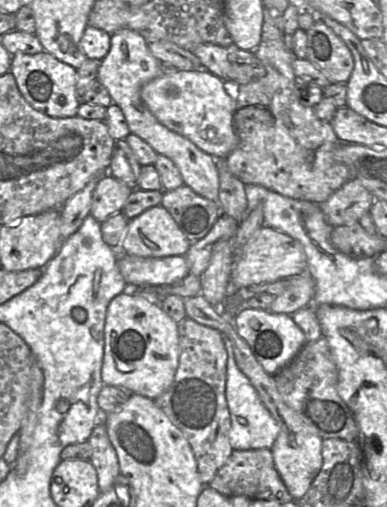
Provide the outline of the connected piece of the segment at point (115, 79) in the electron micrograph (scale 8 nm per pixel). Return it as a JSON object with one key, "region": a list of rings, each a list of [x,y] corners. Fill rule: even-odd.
{"region":[[[121,29],[111,34],[108,54],[100,61],[97,80],[108,90],[113,103],[117,104],[128,124],[131,133],[146,141],[157,154],[171,159],[181,172],[184,185],[207,199],[218,201],[219,172],[217,159],[199,149],[188,138],[168,129],[147,108],[141,97],[142,87],[160,76],[166,68],[152,55],[145,38],[131,29]]]}

